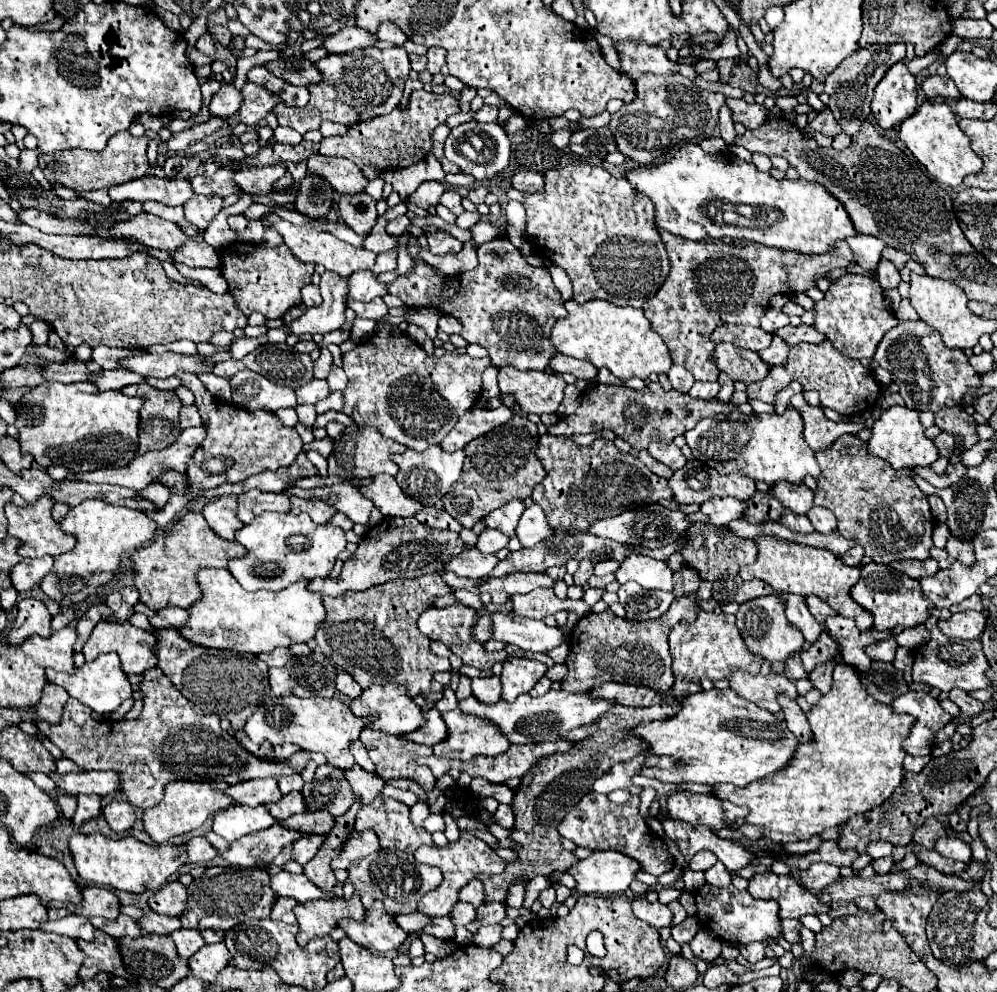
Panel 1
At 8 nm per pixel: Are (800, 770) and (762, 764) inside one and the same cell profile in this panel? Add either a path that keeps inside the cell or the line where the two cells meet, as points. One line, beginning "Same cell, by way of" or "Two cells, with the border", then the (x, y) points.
Two cells, with the border (746, 787), (751, 785), (752, 782), (763, 781), (770, 774), (780, 773), (780, 770), (787, 769), (791, 765), (792, 758), (795, 757), (801, 743)

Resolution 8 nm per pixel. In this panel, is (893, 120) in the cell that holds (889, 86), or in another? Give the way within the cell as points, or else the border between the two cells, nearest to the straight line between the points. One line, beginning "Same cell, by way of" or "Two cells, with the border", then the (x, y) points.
Same cell, by way of (895, 115)

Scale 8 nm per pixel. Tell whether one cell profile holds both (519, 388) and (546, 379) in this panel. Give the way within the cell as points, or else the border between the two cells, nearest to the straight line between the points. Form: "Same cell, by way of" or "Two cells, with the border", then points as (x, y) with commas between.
Same cell, by way of (532, 374)

